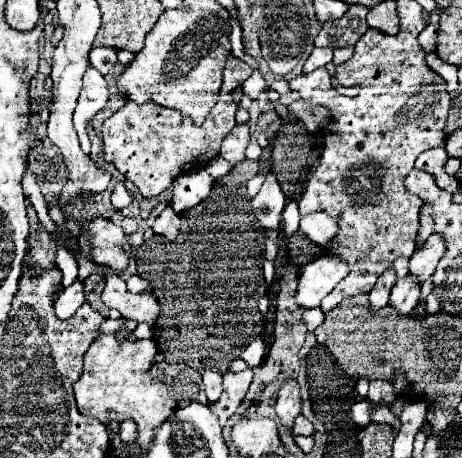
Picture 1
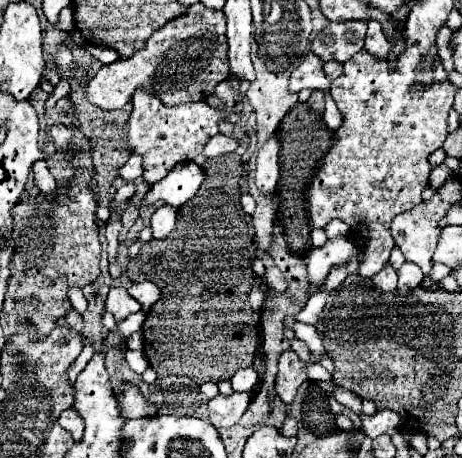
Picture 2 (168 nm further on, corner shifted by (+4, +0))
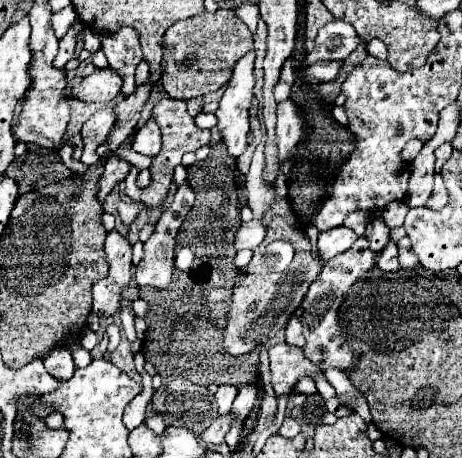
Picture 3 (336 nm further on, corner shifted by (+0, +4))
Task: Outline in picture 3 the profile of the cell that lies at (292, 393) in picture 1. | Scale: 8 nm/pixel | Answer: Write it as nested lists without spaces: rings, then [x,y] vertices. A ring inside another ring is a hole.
[[[285,342],[269,348],[269,364],[271,364],[271,386],[277,396],[291,394],[297,378],[321,374],[321,370],[303,356],[301,348],[289,346]]]

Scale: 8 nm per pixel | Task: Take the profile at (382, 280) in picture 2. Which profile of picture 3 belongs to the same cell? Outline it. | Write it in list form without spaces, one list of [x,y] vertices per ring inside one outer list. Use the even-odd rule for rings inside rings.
[[[389,242],[389,244],[381,250],[377,266],[379,266],[383,272],[397,272],[397,270],[401,268],[399,258],[397,258],[397,246],[395,246],[395,242]]]

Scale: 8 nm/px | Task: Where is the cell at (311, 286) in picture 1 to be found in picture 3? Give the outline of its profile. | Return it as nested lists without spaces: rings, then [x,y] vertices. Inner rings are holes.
[[[345,226],[327,230],[327,232],[319,232],[319,244],[317,244],[319,256],[325,260],[331,260],[337,254],[343,254],[345,250],[349,250],[355,240],[357,240],[357,234]]]

